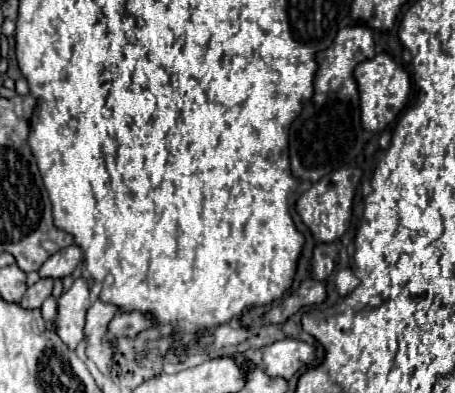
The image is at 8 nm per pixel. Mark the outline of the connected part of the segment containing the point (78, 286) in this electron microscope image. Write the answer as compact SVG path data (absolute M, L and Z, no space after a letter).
M85 277L75 279L71 289L65 291L57 299L57 305L59 305L59 313L57 313L59 335L61 335L61 329L65 329L63 341L75 349L77 343L81 343L81 337L77 337L77 331L73 335L73 331L69 331L69 329L83 329L83 325L85 325L85 313L91 305L89 303L89 279L85 279Z

